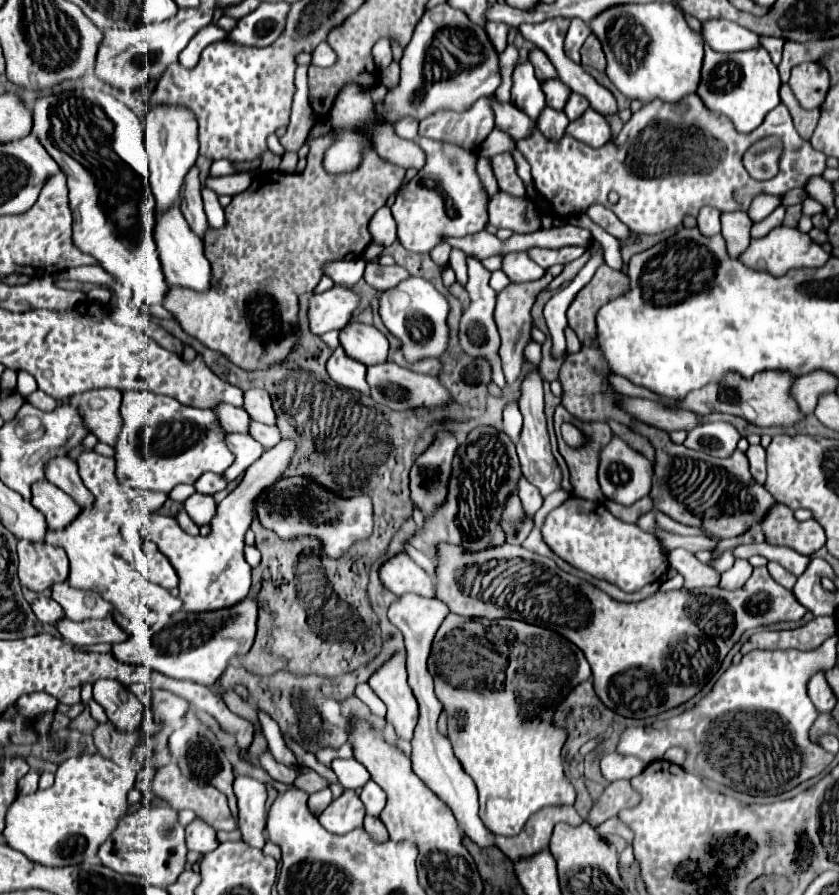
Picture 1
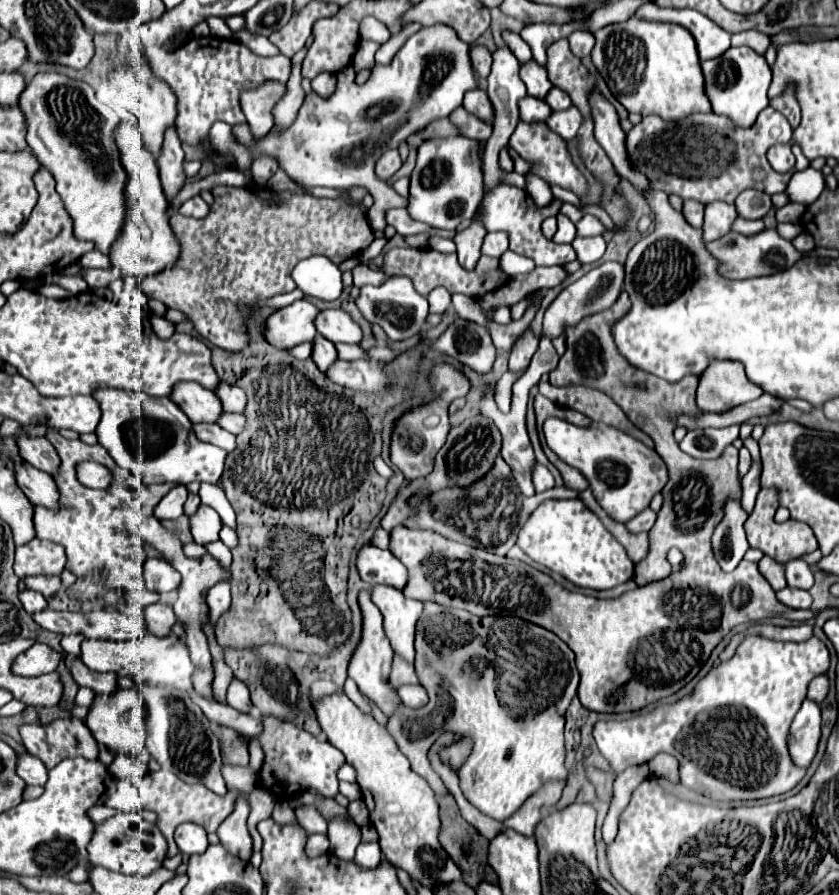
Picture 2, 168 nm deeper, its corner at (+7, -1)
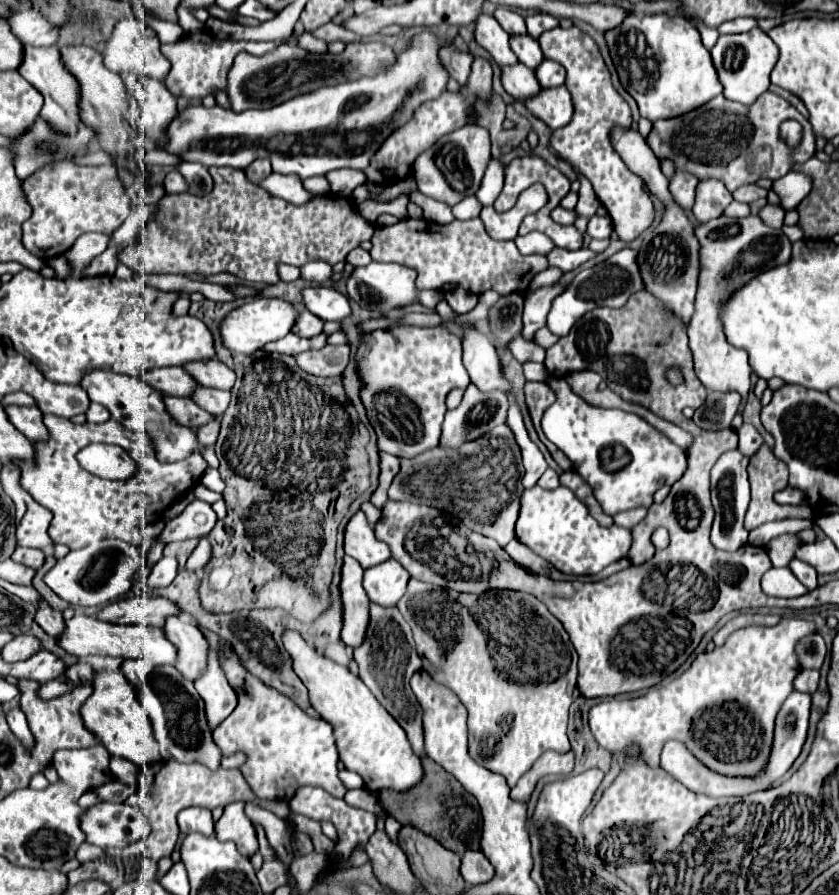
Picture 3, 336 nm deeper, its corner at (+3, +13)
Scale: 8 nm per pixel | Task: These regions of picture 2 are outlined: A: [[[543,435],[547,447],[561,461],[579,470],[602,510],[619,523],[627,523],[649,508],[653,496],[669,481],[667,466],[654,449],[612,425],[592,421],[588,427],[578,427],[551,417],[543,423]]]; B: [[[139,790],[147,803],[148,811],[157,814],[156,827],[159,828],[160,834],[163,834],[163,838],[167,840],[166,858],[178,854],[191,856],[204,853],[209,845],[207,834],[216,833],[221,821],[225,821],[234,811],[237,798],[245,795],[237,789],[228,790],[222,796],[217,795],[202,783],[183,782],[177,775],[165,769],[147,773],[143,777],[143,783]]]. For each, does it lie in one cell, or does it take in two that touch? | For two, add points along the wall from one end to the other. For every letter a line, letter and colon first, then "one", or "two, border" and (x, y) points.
A: one
B: two, border (207, 833), (197, 822), (181, 822), (173, 831), (173, 839), (180, 853)

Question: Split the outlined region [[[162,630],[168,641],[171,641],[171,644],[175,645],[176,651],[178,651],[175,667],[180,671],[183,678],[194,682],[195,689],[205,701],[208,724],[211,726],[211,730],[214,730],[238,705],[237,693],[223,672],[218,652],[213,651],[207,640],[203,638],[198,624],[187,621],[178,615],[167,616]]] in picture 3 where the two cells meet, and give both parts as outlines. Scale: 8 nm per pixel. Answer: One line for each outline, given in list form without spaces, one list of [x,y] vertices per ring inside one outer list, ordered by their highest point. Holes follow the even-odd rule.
[[[178,615],[167,616],[162,630],[178,651],[175,667],[183,678],[195,682],[206,669],[207,652],[210,649],[207,640],[199,631],[198,624]]]
[[[211,647],[207,652],[206,669],[201,677],[195,679],[194,686],[205,701],[208,724],[214,730],[236,709],[238,697],[223,672],[218,652]]]

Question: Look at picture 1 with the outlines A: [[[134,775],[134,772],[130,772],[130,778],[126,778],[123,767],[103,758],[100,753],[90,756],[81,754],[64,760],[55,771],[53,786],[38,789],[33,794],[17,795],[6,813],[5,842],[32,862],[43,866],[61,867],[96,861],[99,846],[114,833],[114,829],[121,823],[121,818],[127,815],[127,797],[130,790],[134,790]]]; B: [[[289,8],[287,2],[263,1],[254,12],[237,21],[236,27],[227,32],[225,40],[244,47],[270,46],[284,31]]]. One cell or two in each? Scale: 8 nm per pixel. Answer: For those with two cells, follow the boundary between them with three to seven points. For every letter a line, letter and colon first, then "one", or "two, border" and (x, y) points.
A: one
B: one

